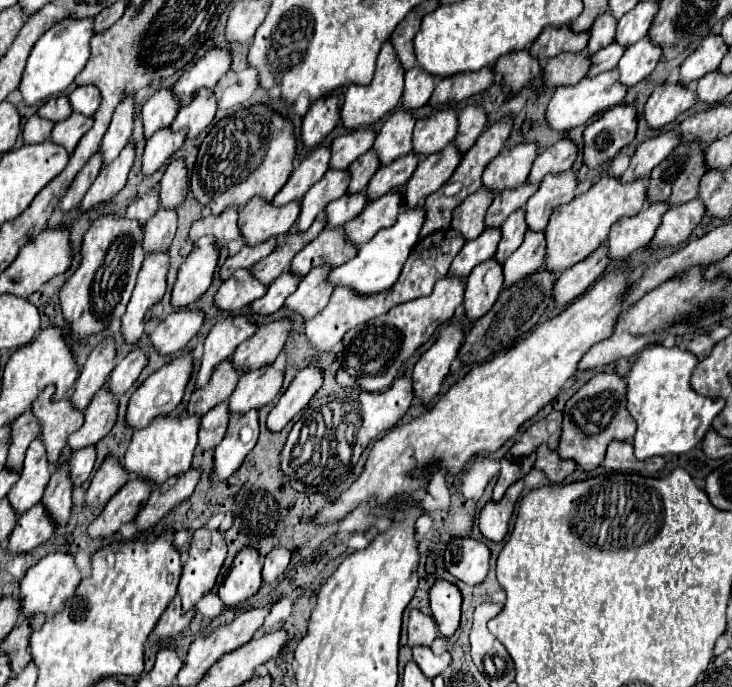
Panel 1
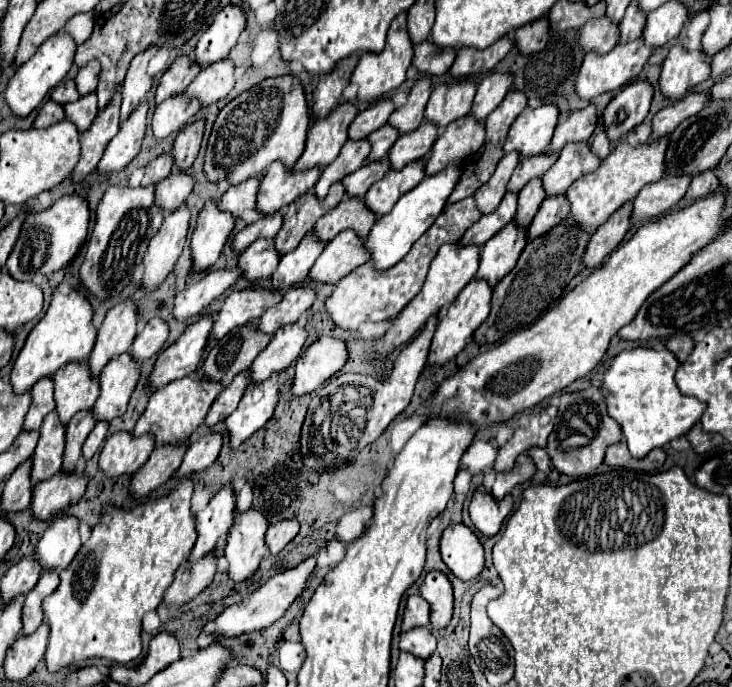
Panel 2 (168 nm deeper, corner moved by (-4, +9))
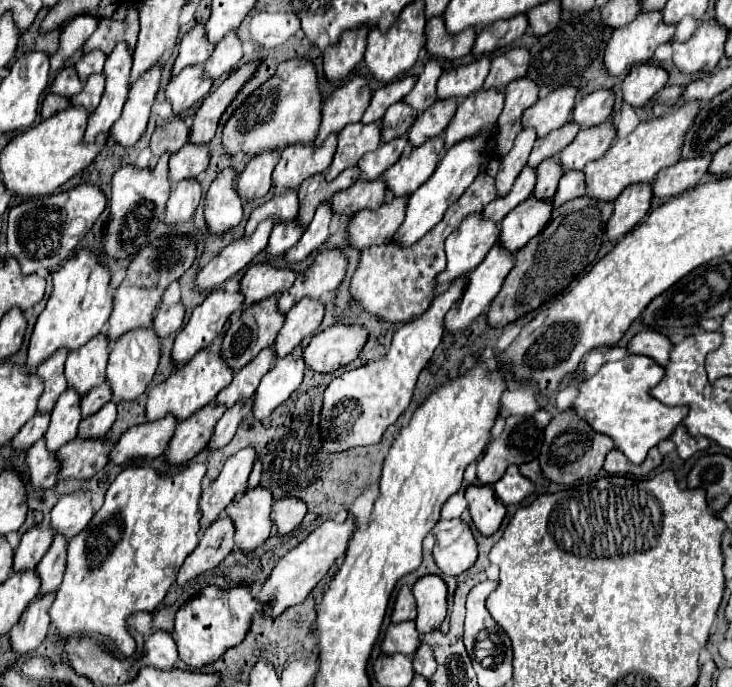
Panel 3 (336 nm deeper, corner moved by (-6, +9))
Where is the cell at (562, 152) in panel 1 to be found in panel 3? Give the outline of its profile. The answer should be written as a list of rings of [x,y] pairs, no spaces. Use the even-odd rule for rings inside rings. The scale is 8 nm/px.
[[[598,89],[584,95],[572,113],[572,121],[582,127],[594,127],[608,119],[614,107],[614,93],[610,89]]]

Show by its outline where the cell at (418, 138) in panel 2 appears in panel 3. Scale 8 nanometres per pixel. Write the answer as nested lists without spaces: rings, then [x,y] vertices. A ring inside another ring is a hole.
[[[438,99],[432,107],[428,107],[422,115],[416,117],[414,125],[410,127],[410,145],[412,147],[418,147],[422,145],[426,139],[432,139],[436,135],[440,135],[450,119],[454,117],[456,113],[456,99]]]

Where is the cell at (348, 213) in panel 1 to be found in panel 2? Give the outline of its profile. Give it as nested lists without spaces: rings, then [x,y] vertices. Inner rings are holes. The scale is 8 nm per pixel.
[[[388,159],[384,161],[376,161],[376,163],[366,163],[364,167],[360,167],[358,171],[354,171],[352,175],[346,175],[342,179],[342,185],[346,189],[348,197],[364,197],[366,191],[386,175],[388,171]]]

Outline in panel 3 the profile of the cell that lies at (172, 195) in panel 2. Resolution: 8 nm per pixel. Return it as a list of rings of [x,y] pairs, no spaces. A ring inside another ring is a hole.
[[[186,143],[180,151],[170,155],[170,181],[176,183],[180,179],[198,177],[208,167],[208,145]]]

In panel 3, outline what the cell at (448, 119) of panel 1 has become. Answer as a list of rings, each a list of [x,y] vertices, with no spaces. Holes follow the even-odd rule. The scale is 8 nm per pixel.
[[[490,57],[474,59],[472,63],[446,69],[438,81],[438,99],[462,99],[470,93],[478,91],[488,75],[490,69]]]

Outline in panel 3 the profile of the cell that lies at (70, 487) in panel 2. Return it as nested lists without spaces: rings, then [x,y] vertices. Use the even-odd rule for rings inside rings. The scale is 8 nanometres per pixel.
[[[74,437],[70,443],[58,449],[58,459],[62,463],[58,477],[90,479],[94,473],[104,469],[114,443],[116,441],[110,441],[108,437],[102,437],[102,439]]]

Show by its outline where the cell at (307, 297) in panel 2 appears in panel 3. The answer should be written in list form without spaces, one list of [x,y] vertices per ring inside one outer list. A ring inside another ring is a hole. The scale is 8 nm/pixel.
[[[320,249],[316,251],[308,269],[304,269],[290,291],[280,295],[278,307],[282,313],[288,313],[302,297],[322,297],[328,291],[334,291],[348,269],[348,257],[340,249]]]

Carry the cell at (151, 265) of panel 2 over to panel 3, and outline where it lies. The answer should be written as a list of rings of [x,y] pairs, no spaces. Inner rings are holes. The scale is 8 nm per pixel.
[[[200,177],[194,179],[182,179],[178,181],[172,191],[170,199],[166,203],[166,223],[180,223],[188,221],[202,197],[202,187],[200,187]]]

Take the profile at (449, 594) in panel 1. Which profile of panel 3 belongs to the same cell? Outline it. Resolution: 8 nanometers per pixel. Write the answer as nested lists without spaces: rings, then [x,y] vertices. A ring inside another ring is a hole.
[[[438,575],[420,577],[414,583],[412,593],[418,603],[418,615],[416,615],[418,631],[430,633],[438,629],[446,617],[446,595],[448,595],[448,589],[442,577]]]

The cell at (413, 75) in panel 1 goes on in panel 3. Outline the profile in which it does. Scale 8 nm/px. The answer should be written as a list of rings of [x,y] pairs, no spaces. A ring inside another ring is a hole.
[[[442,15],[432,17],[426,25],[426,49],[432,57],[458,59],[472,51],[476,31],[462,31],[462,35],[446,35]]]

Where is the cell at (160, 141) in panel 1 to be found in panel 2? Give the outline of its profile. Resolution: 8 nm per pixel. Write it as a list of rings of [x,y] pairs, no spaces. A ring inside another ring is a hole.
[[[174,95],[166,101],[162,101],[152,117],[152,131],[158,141],[172,135],[172,131],[180,131],[190,123],[190,119],[200,109],[200,103],[196,99],[190,99],[184,95]]]

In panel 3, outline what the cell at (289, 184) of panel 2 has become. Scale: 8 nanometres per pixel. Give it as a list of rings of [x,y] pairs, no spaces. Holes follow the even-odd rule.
[[[330,135],[322,147],[302,143],[286,145],[274,169],[274,185],[280,189],[298,189],[304,179],[312,177],[314,173],[324,173],[332,163],[336,141],[338,137]]]

